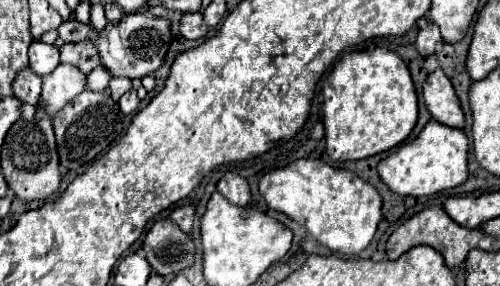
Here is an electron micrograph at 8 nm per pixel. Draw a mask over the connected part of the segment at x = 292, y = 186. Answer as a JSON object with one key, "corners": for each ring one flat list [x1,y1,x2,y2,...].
{"corners":[[298,159,274,169,260,179,258,189,270,209,288,215,292,221,306,227,324,247,344,255,364,251,382,217,382,199,368,181,352,171,330,167,320,159]]}

